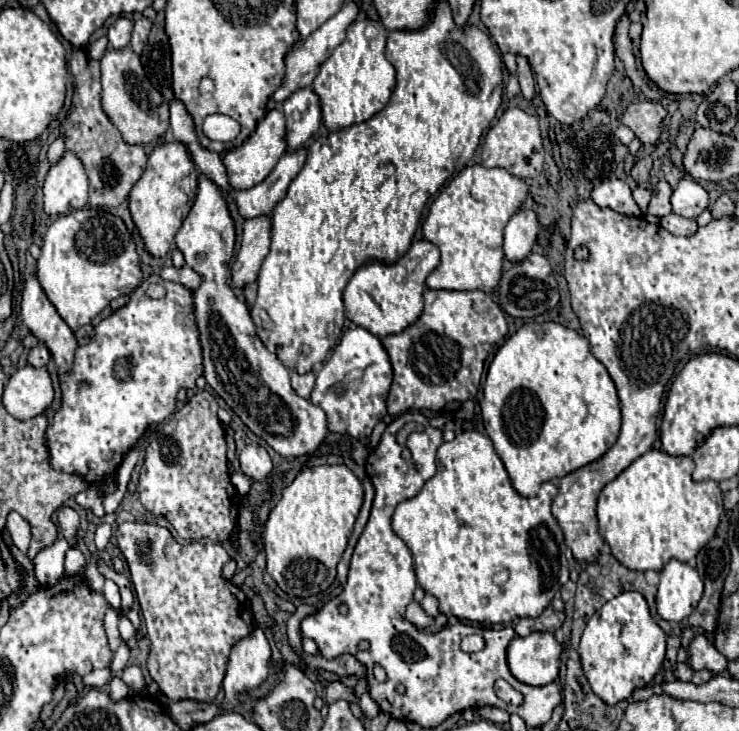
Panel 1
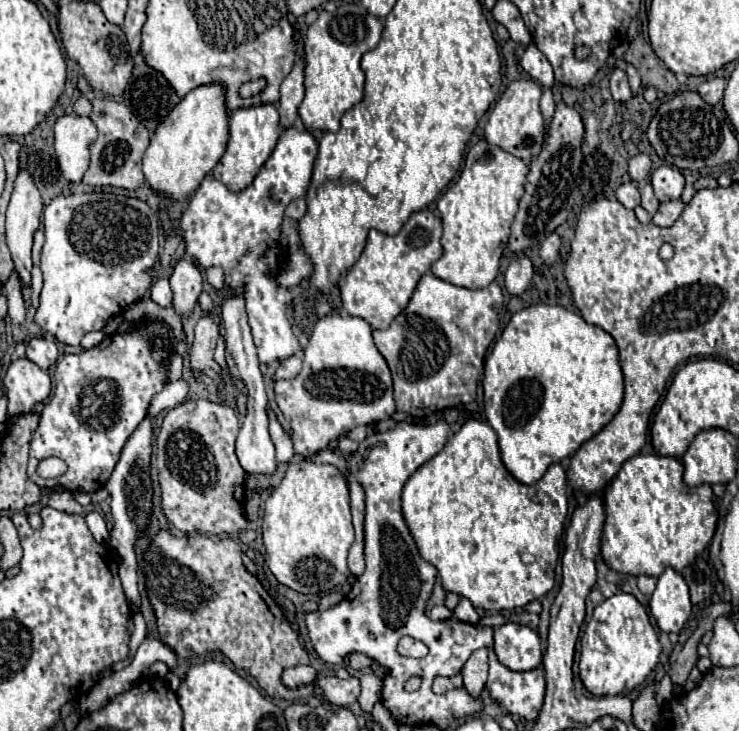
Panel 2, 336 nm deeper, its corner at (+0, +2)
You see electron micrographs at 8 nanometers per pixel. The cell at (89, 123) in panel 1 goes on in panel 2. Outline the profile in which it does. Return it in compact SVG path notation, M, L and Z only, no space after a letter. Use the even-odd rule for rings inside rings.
M96 96L96 100L92 100L90 118L98 128L98 140L90 146L90 152L92 152L90 168L86 170L82 182L92 188L116 186L116 188L136 190L138 186L142 186L144 182L142 156L150 142L148 130L136 120L136 116L122 102L108 100L104 96Z

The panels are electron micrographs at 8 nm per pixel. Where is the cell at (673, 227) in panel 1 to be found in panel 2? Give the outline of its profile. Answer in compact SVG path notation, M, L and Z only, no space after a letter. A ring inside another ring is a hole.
M682 200L662 202L660 208L658 208L658 212L654 214L654 220L652 220L652 222L654 222L656 226L672 226L672 224L678 220L678 216L682 214L682 210L684 210Z

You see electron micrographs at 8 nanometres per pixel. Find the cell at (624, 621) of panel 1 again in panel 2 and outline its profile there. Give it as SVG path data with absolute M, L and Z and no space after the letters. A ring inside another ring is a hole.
M614 594L612 598L604 600L594 608L592 620L588 622L584 636L582 636L582 654L580 654L580 680L584 682L586 690L594 696L616 696L622 692L630 692L638 686L642 686L648 678L648 674L658 664L660 656L660 642L658 636L648 620L648 614L644 606L632 596L632 594Z

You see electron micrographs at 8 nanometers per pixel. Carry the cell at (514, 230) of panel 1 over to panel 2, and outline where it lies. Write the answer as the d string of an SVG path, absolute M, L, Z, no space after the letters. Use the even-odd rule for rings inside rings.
M516 256L510 260L510 266L504 274L504 284L510 296L520 296L530 286L534 274L534 266L528 256Z

